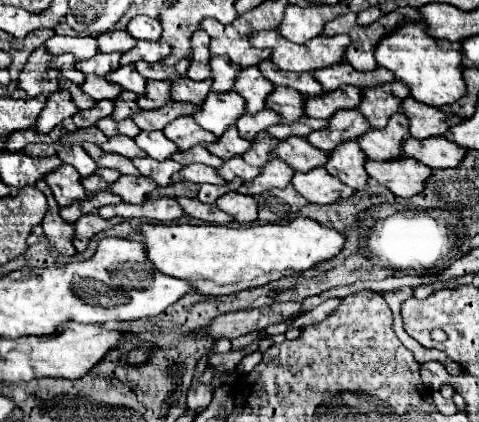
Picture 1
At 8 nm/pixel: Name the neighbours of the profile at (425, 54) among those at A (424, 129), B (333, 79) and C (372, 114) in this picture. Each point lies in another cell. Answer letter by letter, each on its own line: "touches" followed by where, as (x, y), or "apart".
A: touches (425, 103)
B: touches (387, 69)
C: touches (404, 83)

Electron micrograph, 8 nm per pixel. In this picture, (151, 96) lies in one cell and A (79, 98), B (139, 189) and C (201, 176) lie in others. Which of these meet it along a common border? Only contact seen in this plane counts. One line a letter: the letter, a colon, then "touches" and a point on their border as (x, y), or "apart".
A: apart
B: apart
C: apart

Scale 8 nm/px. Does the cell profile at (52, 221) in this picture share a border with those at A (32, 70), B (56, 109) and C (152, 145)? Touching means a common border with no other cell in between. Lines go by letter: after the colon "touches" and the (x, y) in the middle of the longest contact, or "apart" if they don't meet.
A: apart
B: apart
C: apart

